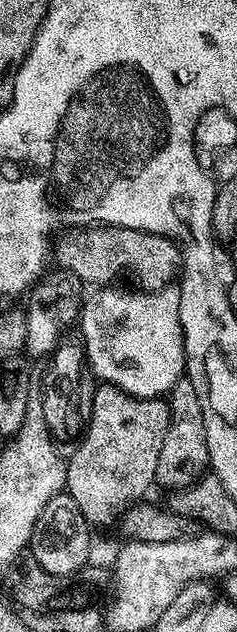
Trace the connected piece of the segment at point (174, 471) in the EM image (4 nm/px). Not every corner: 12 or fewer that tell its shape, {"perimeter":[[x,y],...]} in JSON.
{"perimeter":[[186,376],[167,395],[156,485],[184,492],[210,469],[203,408]]}

